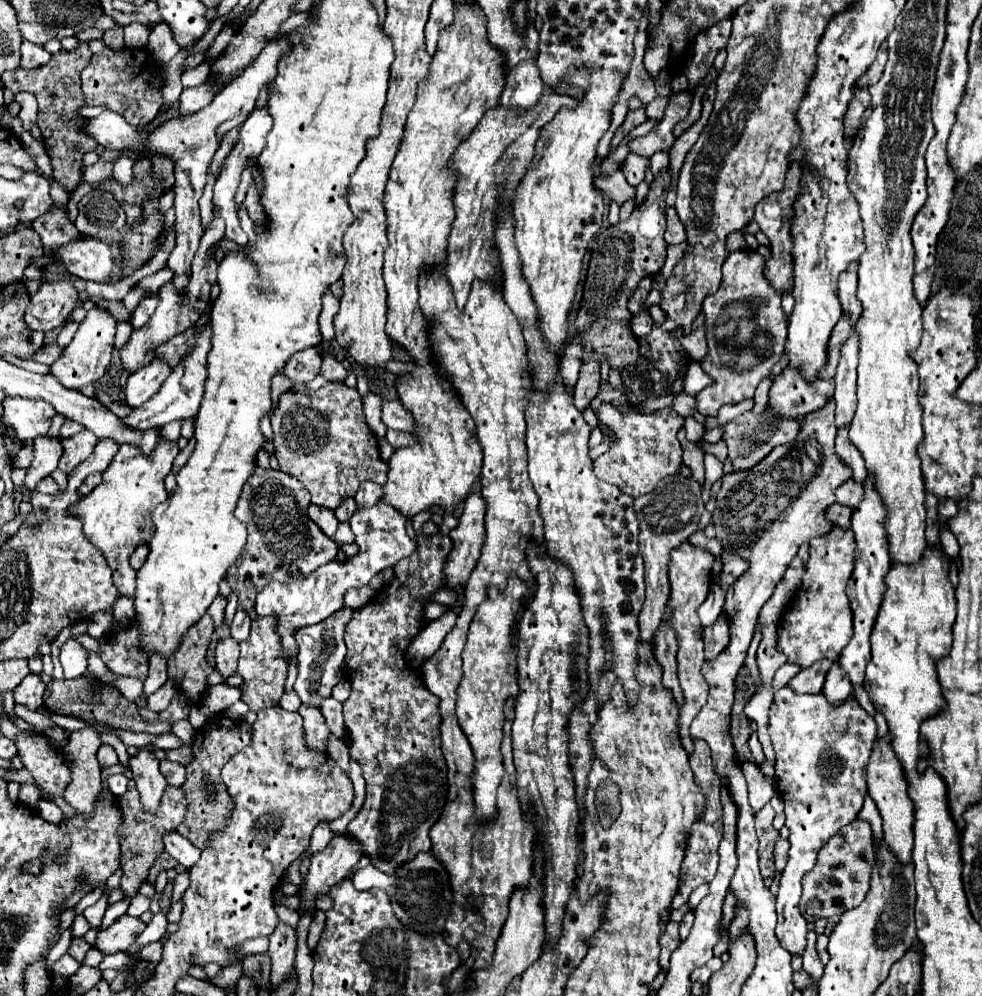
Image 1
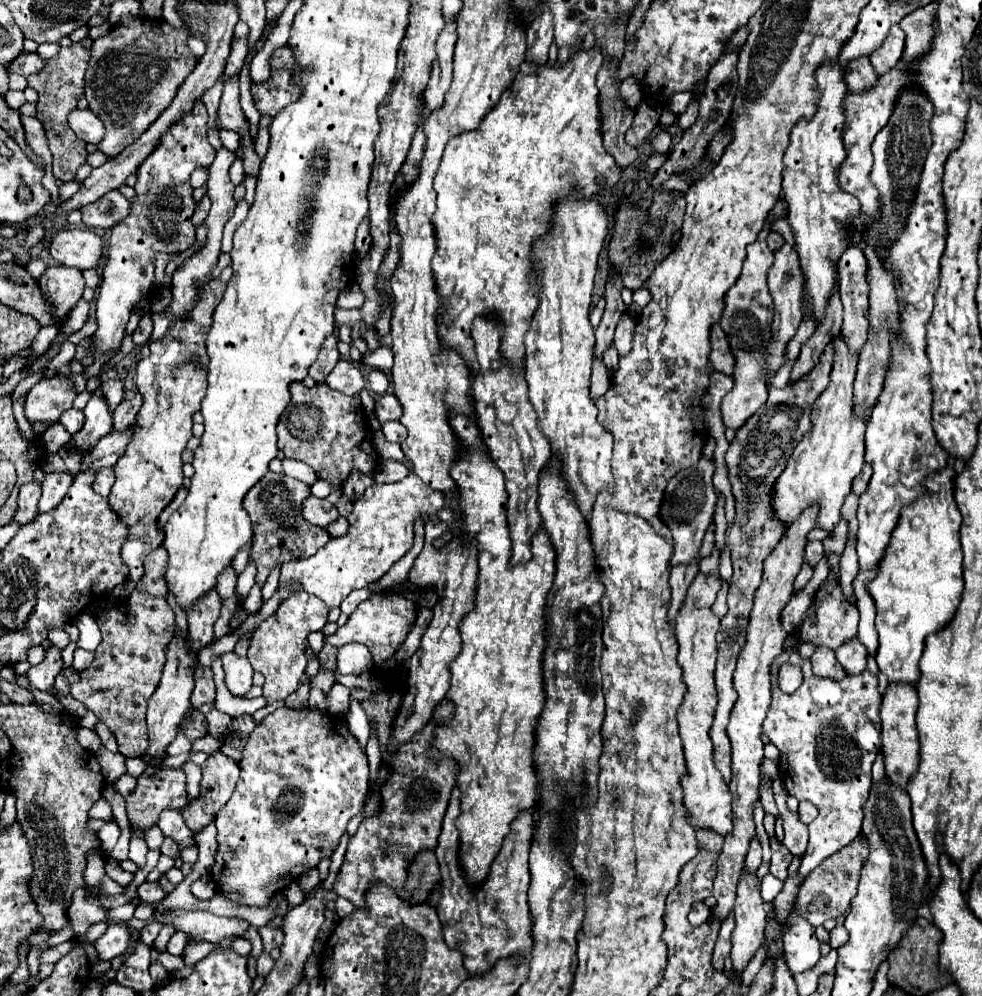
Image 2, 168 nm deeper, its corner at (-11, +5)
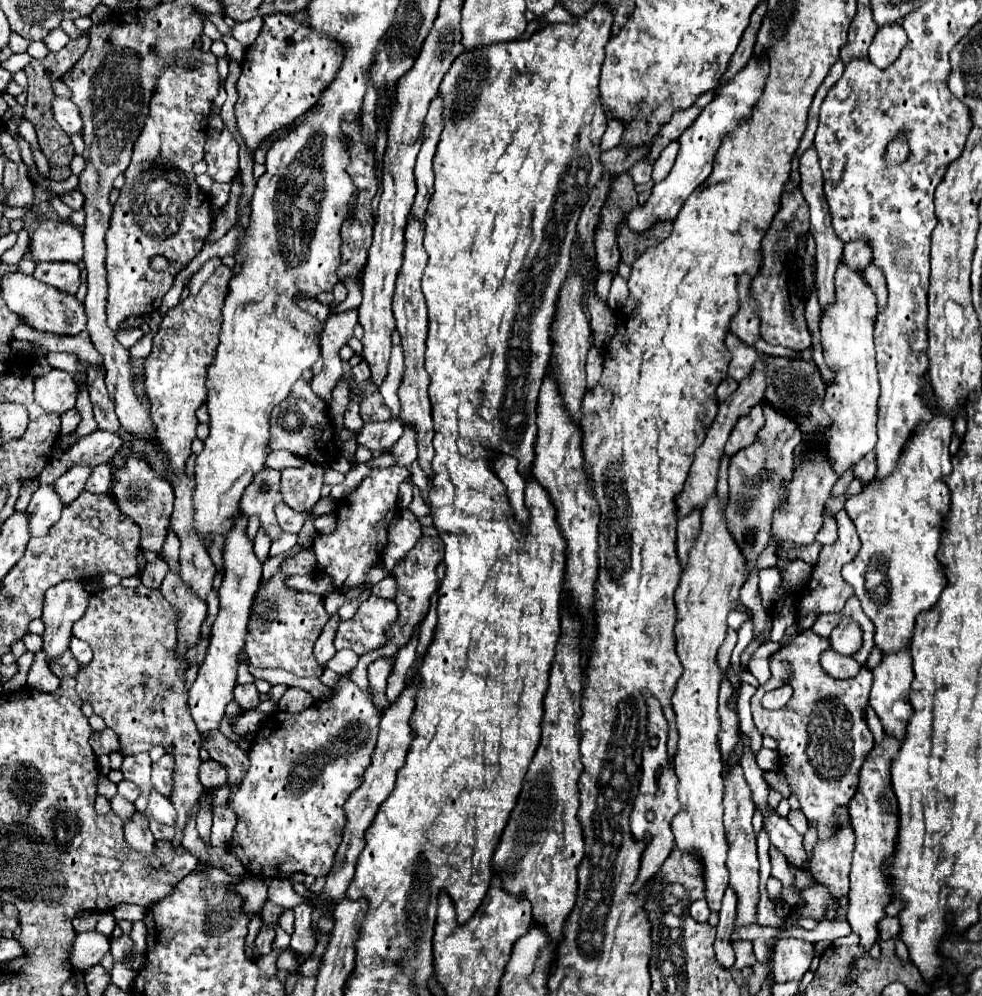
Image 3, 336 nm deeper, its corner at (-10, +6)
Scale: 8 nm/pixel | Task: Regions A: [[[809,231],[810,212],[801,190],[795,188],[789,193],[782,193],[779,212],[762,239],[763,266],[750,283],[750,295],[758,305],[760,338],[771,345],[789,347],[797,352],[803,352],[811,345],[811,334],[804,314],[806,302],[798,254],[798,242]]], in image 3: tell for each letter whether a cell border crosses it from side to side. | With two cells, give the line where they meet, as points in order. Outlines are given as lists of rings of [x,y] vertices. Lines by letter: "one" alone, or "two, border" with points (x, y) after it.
A: one

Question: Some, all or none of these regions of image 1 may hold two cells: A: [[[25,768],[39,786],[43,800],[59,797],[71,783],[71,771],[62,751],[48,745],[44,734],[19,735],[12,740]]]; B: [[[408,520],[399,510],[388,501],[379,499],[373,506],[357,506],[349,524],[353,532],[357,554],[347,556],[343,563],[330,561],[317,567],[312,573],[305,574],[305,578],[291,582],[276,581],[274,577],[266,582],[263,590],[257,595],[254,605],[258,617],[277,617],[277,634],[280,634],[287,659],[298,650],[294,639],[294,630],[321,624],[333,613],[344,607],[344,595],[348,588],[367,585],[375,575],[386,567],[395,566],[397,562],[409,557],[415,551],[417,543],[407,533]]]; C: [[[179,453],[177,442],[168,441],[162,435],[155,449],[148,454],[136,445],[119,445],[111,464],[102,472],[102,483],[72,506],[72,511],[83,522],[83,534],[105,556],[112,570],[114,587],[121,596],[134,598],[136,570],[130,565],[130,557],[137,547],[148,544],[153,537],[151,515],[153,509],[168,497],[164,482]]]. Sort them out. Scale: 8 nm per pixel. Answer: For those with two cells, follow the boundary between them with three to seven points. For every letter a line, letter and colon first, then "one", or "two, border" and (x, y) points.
A: one
B: one
C: one

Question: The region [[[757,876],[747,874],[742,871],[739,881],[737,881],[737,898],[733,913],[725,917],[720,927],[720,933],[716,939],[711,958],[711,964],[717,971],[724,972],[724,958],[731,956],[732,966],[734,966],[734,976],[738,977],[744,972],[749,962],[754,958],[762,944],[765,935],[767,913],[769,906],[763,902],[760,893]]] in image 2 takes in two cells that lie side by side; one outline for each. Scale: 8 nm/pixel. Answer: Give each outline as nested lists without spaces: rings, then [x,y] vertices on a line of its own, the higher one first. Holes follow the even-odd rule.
[[[742,871],[737,881],[737,898],[733,911],[735,927],[732,931],[732,948],[729,956],[734,976],[744,972],[762,944],[765,935],[769,906],[763,902],[757,876]]]
[[[730,913],[721,924],[720,933],[713,948],[711,964],[715,970],[724,972],[724,958],[729,956],[732,948],[731,935],[735,927],[735,915]]]

